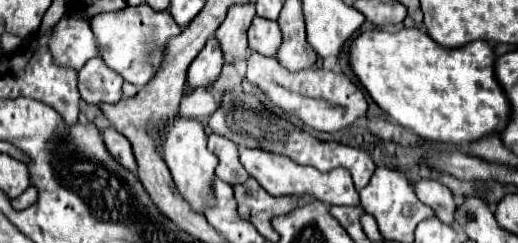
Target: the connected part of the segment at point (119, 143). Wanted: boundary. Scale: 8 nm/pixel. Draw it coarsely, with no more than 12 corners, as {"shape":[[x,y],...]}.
{"shape":[[108,128],[102,134],[114,160],[126,170],[138,170],[132,146]]}

